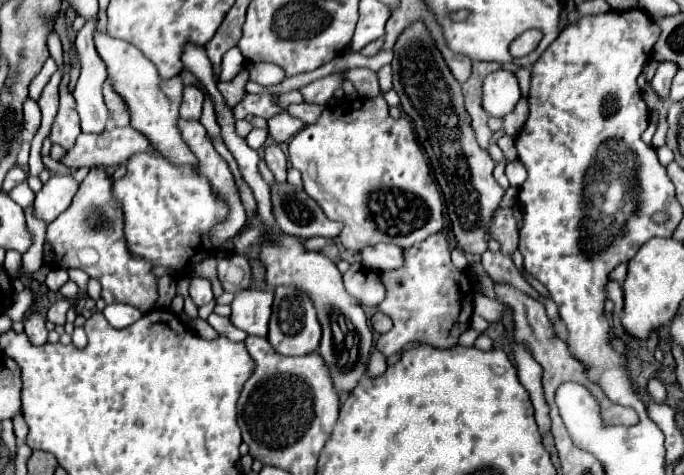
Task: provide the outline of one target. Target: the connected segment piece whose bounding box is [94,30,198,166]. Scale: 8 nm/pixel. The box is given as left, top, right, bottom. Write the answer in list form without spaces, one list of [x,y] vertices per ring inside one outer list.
[[[96,30],[94,42],[96,42],[96,50],[98,50],[100,58],[104,60],[106,68],[108,68],[108,76],[114,82],[116,92],[120,96],[124,96],[124,100],[126,100],[126,104],[130,108],[132,128],[142,132],[152,142],[152,148],[162,158],[168,158],[174,164],[198,166],[198,160],[194,158],[190,148],[184,144],[184,140],[180,136],[180,130],[176,126],[178,106],[182,102],[182,90],[184,90],[182,76],[176,76],[172,80],[162,82],[158,72],[156,72],[156,66],[134,44],[112,38],[106,32]]]

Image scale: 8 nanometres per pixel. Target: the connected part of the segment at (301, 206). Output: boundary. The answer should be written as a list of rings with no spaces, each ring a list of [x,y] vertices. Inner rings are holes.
[[[288,182],[274,184],[272,206],[276,222],[280,224],[284,234],[302,238],[336,238],[340,232],[340,224],[328,220],[322,208],[306,192],[294,192],[294,186],[290,186]]]

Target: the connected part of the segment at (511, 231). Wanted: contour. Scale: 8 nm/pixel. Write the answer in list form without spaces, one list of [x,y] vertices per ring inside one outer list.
[[[500,208],[494,212],[490,222],[490,238],[500,242],[506,256],[514,254],[514,250],[518,248],[518,222],[512,208]]]

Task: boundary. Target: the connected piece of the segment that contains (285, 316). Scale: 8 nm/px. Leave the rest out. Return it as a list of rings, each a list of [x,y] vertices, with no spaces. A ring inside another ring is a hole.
[[[276,286],[272,318],[270,318],[270,332],[268,332],[268,342],[274,346],[274,350],[284,356],[306,356],[306,354],[316,352],[320,344],[320,336],[322,336],[322,328],[316,318],[312,298],[308,298],[306,292],[294,286]]]

